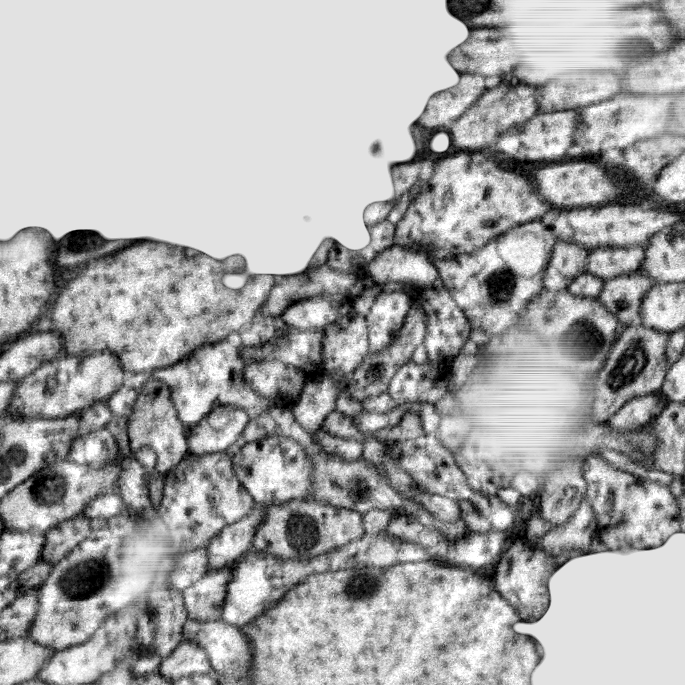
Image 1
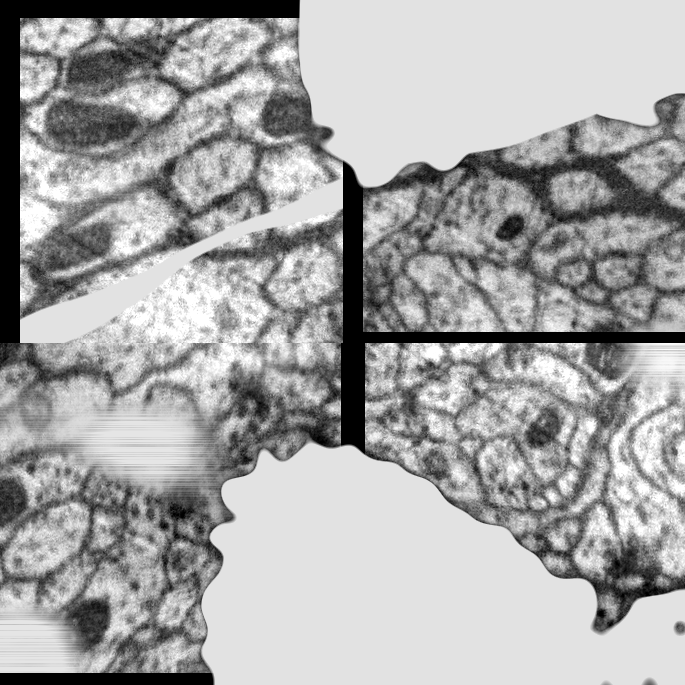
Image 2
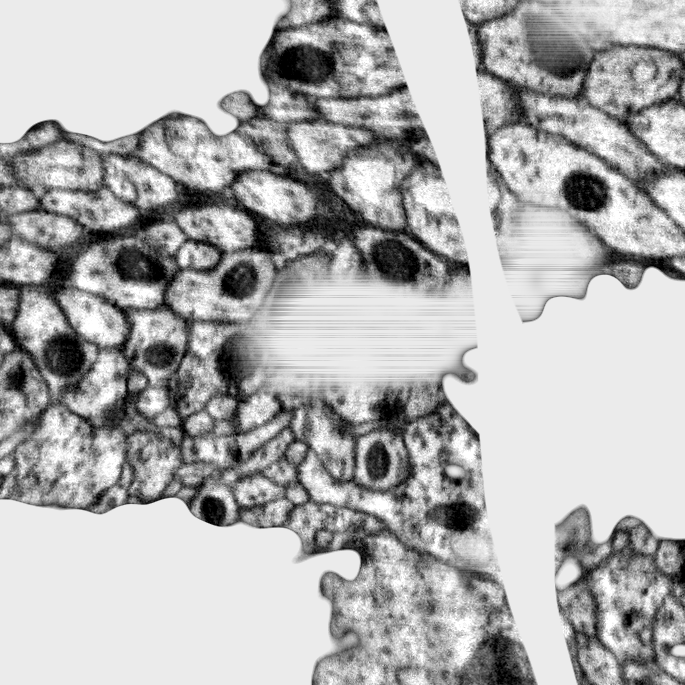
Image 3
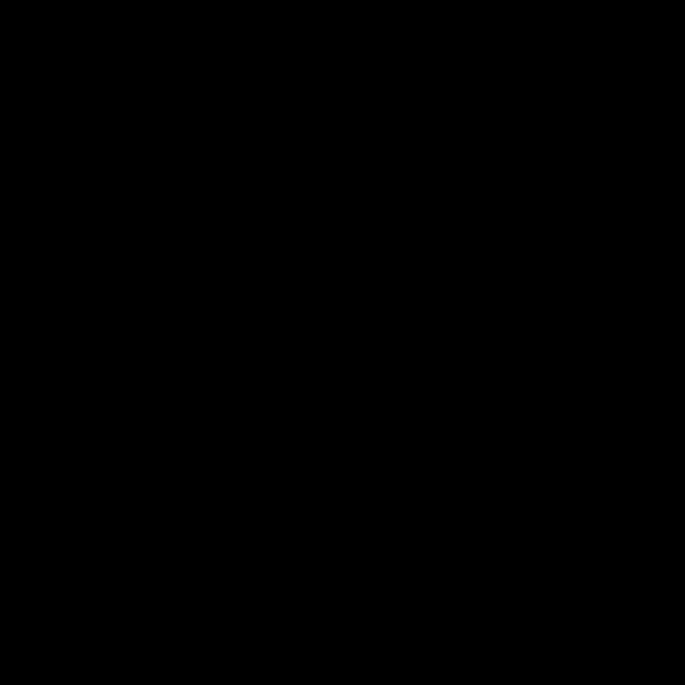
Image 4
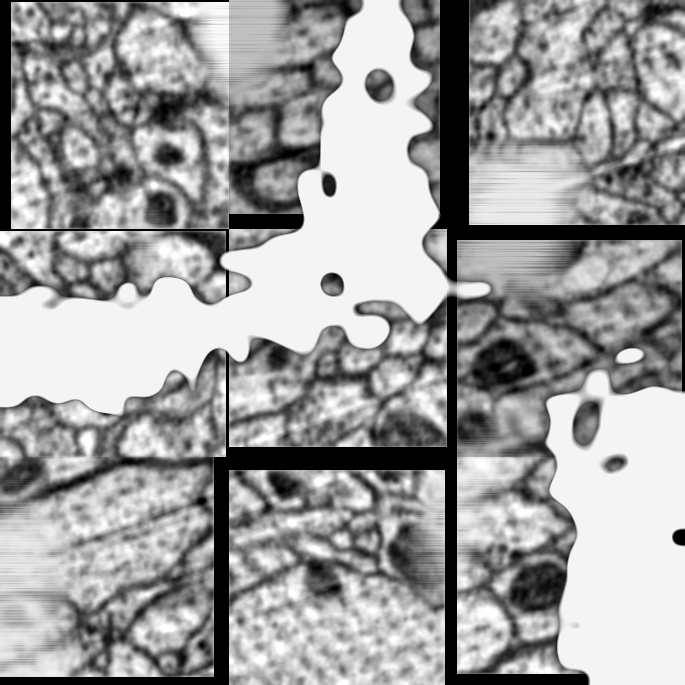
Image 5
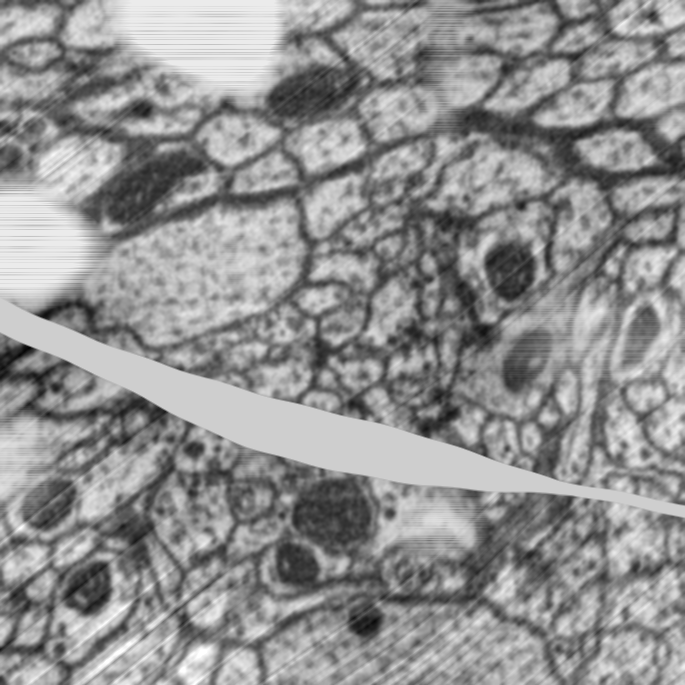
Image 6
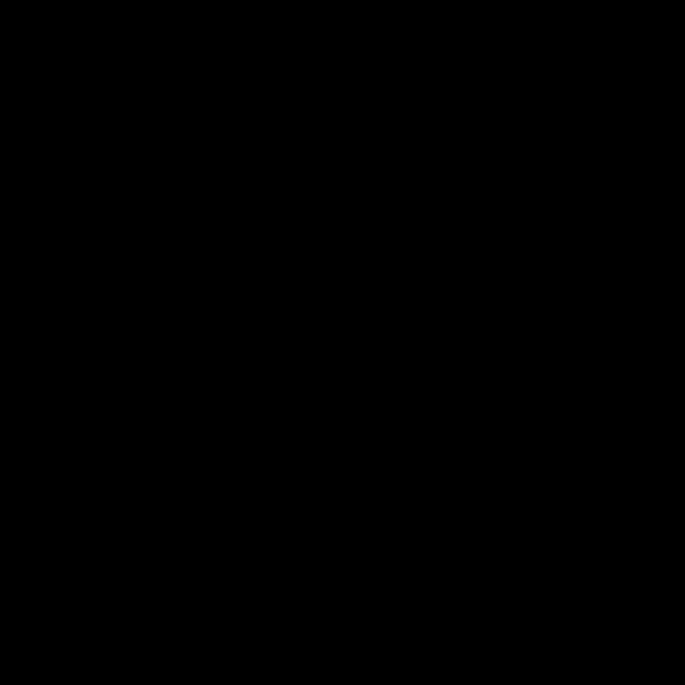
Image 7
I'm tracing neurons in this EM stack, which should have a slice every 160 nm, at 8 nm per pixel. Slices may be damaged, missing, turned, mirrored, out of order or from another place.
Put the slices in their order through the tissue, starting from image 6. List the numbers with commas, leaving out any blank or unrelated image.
6, 1, 2, 5, 3

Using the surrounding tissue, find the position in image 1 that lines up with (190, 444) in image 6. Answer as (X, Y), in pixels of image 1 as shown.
(197, 421)

